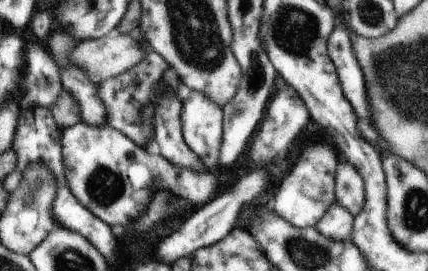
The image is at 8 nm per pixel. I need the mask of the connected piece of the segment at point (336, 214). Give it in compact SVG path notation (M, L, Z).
M338 203L331 205L316 224L317 230L332 241L351 240L354 216Z

